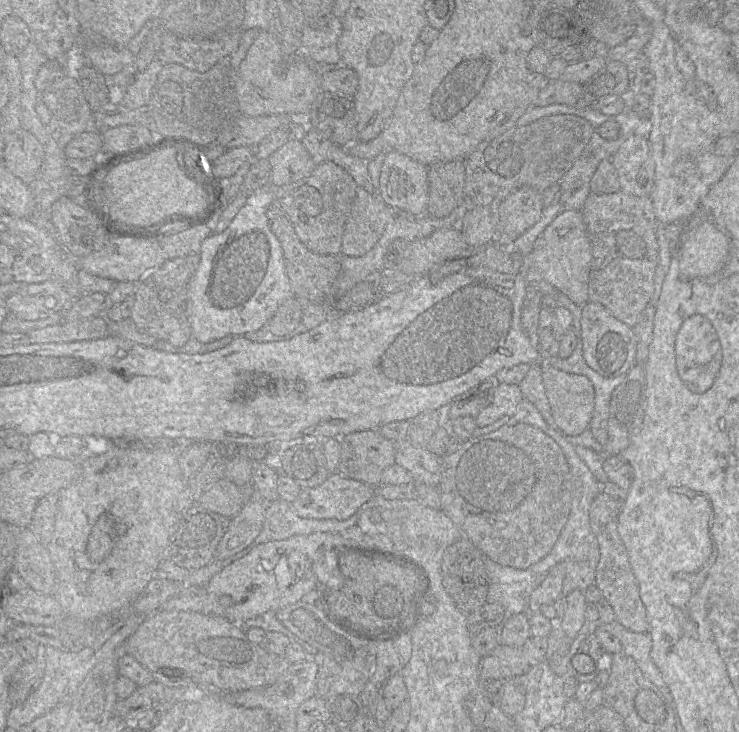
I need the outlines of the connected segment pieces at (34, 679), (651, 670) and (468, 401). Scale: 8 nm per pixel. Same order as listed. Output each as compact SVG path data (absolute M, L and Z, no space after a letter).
M39 644L38 654L33 661L24 662L13 674L9 685L9 699L16 706L41 684L46 669L46 645Z
M615 620L610 623L598 622L598 624L603 625L604 630L620 640L623 651L634 659L644 676L660 690L675 712L676 704L673 695L650 655L652 648L650 634L632 632Z
M490 376L471 390L456 397L446 409L440 409L444 420L449 422L462 416L476 418L479 413L490 405L493 395L500 382L496 376Z

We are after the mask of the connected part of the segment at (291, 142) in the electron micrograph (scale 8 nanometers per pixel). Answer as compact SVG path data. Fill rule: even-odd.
M292 136L268 158L272 168L271 185L283 185L309 176L315 169L313 161L301 138Z

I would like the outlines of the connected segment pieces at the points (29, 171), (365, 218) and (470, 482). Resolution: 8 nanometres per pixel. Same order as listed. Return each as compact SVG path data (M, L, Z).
M20 128L8 136L8 141L4 144L3 159L13 175L31 185L39 174L44 148L32 133Z
M357 186L356 196L344 227L341 255L365 255L378 242L389 220L405 214L414 216L388 206L376 193L370 193Z
M516 423L480 437L471 437L453 454L441 458L438 484L442 511L485 556L516 569L526 569L545 557L567 522L572 499L572 475L559 445L539 428Z

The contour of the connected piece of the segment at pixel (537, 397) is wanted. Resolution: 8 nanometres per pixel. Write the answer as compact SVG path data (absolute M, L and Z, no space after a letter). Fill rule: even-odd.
M531 365L528 373L518 386L523 399L534 404L546 423L558 434L561 434L559 432L560 428L555 423L551 414L550 404L543 384L542 367L540 365Z

